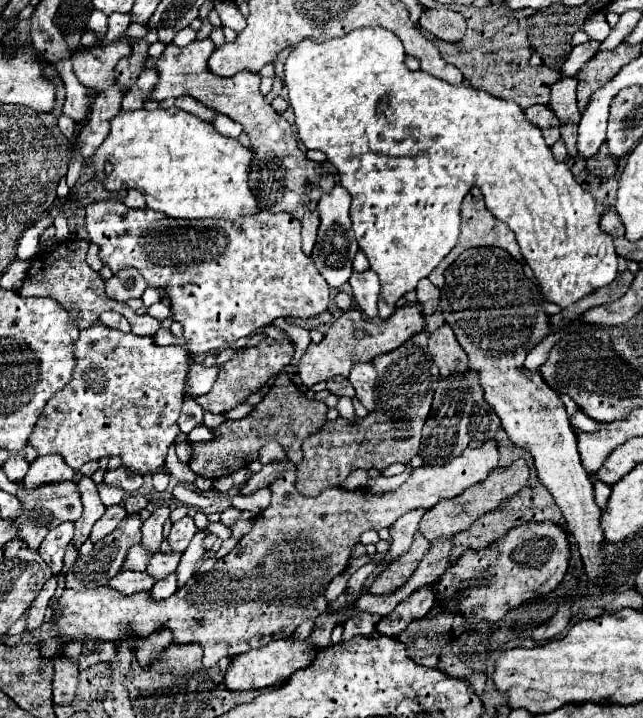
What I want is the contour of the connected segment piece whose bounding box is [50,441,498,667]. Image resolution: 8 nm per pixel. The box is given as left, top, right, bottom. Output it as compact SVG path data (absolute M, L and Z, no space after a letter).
M486 441L484 445L476 449L466 449L460 457L456 457L452 463L442 467L418 467L412 469L410 477L394 491L386 491L382 495L374 495L366 489L358 491L346 491L346 489L326 489L318 497L304 497L298 495L294 489L294 465L286 465L286 471L280 479L276 479L272 489L272 503L268 509L264 509L256 519L254 527L248 535L244 535L238 545L220 559L212 571L204 575L192 577L182 589L178 589L172 597L164 601L152 601L150 593L134 593L134 595L122 595L116 589L108 587L96 587L86 591L76 589L64 589L58 599L50 599L54 605L54 613L62 613L52 623L52 635L62 639L62 649L70 641L80 641L82 645L86 641L94 643L120 643L126 639L144 641L148 633L154 633L160 627L166 627L172 631L172 641L178 645L186 643L198 643L204 649L204 667L214 667L222 657L234 657L240 653L246 653L254 647L264 647L270 641L286 639L290 637L296 627L306 619L316 619L320 613L328 609L328 603L324 599L324 591L328 583L340 575L350 559L352 547L360 541L360 535L368 529L380 531L384 527L390 527L398 517L412 509L432 509L440 499L452 499L460 495L470 485L476 485L488 477L488 473L498 465L498 447L496 441Z

